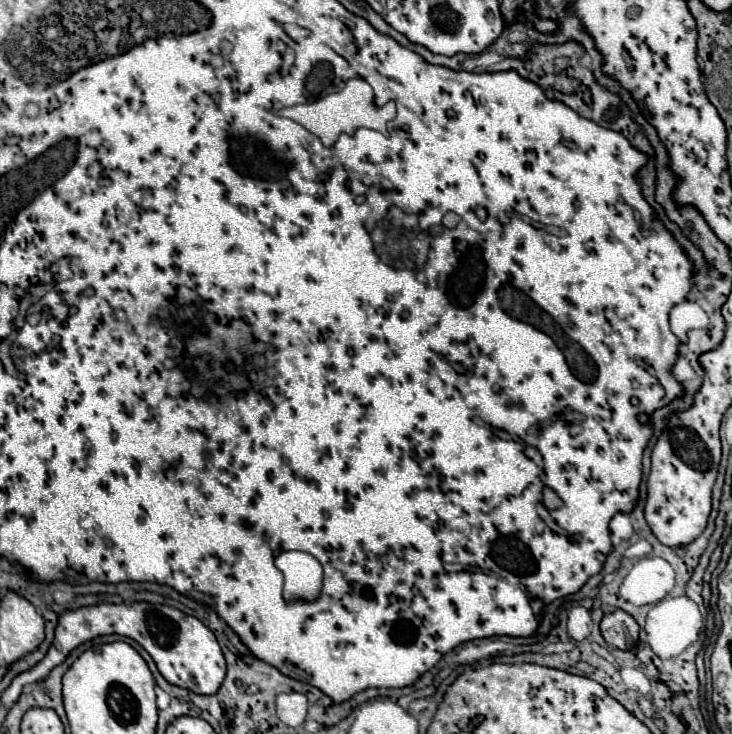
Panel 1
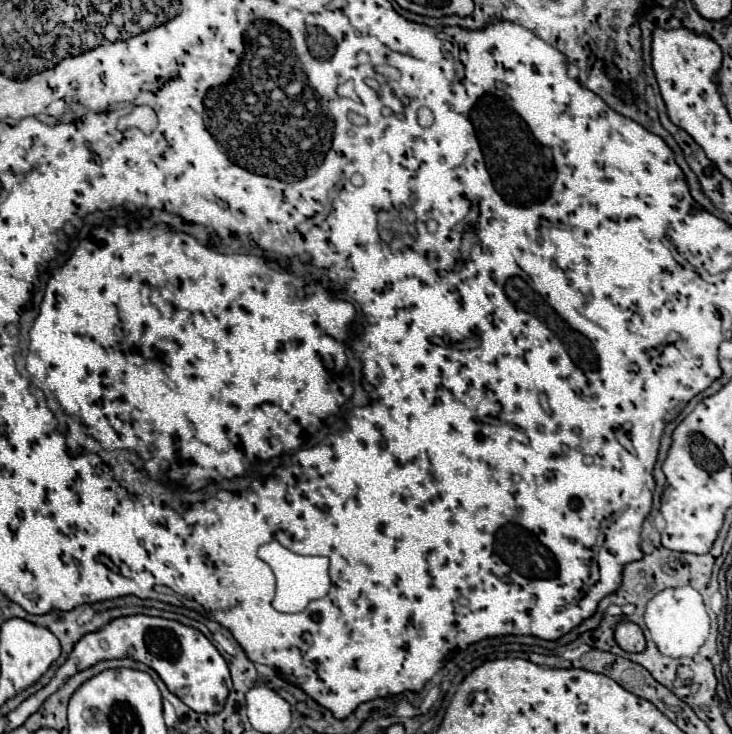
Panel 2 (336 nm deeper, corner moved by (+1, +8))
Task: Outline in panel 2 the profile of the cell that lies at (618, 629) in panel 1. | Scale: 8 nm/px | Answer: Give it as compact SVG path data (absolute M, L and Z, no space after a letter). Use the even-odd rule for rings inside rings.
M629 621L619 623L617 629L615 629L615 641L617 641L617 645L623 651L629 651L629 653L641 653L641 651L645 651L643 631L635 623L629 623Z

